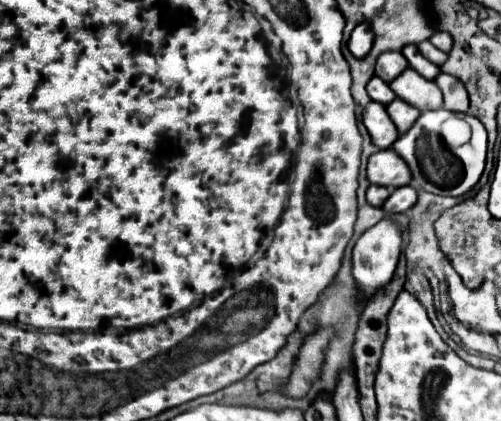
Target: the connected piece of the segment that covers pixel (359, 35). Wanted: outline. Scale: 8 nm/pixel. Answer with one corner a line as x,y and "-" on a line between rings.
362,22
352,30
352,36
348,40
348,50
356,58
364,58
370,52
372,44
374,44
374,32
370,30
368,22

